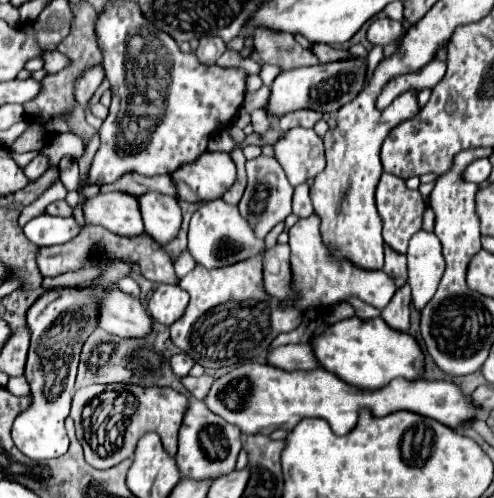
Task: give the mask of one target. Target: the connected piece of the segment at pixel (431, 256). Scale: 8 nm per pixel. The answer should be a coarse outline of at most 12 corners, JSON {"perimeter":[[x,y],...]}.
{"perimeter":[[426,230],[410,240],[408,284],[418,310],[444,274],[438,236]]}

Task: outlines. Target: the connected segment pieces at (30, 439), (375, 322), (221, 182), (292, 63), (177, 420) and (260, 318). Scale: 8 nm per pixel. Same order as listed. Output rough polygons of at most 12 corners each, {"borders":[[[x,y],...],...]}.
{"borders":[[[100,250],[98,284],[52,288],[26,312],[34,404],[12,440],[34,460],[68,450],[80,348],[96,296],[132,262]],[[380,318],[312,340],[322,368],[362,390],[420,380],[424,352]],[[228,152],[172,174],[178,200],[222,198],[236,180]],[[256,28],[262,62],[280,70],[318,64],[294,36]],[[128,386],[138,408],[118,462],[132,458],[146,432],[176,456],[188,398],[172,388]],[[260,254],[180,280],[172,342],[204,368],[264,358],[302,322]]]}

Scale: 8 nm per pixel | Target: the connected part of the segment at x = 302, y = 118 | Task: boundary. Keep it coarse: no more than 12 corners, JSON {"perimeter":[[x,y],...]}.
{"perimeter":[[312,110],[288,112],[280,118],[280,130],[292,126],[312,128],[322,118]]}

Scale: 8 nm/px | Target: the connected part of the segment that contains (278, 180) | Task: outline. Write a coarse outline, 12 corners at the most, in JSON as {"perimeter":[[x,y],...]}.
{"perimeter":[[274,158],[248,160],[238,210],[264,238],[292,212]]}

